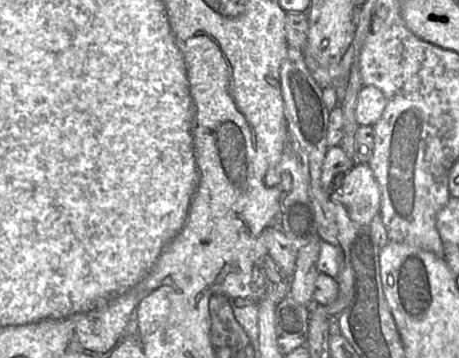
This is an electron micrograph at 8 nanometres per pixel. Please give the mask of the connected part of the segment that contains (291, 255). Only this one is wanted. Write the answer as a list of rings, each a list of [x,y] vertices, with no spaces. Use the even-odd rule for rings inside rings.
[[[270,225],[264,232],[268,255],[279,269],[292,279],[297,259],[297,250],[292,242],[275,225]]]

